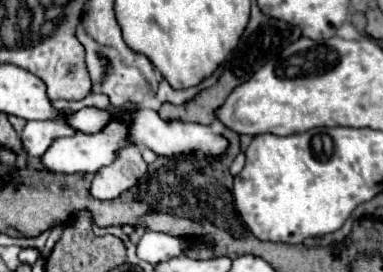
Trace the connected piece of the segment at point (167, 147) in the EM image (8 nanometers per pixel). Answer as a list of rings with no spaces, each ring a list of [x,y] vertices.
[[[139,107],[135,111],[135,123],[133,123],[133,141],[139,147],[149,147],[157,155],[179,155],[179,153],[197,153],[199,157],[207,155],[221,155],[227,149],[227,139],[221,135],[215,135],[211,127],[197,125],[197,123],[183,123],[183,121],[163,121],[155,111]]]

